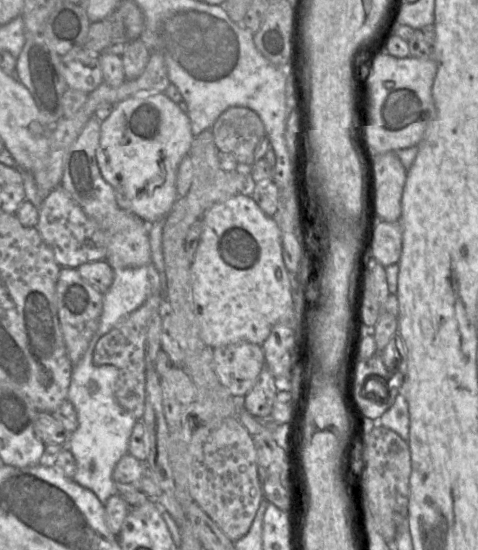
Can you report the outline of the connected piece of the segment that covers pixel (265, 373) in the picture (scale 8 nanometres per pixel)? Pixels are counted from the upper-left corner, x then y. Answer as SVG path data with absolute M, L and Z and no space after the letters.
M265 364L253 387L242 399L242 407L255 417L270 418L276 393L275 378Z

